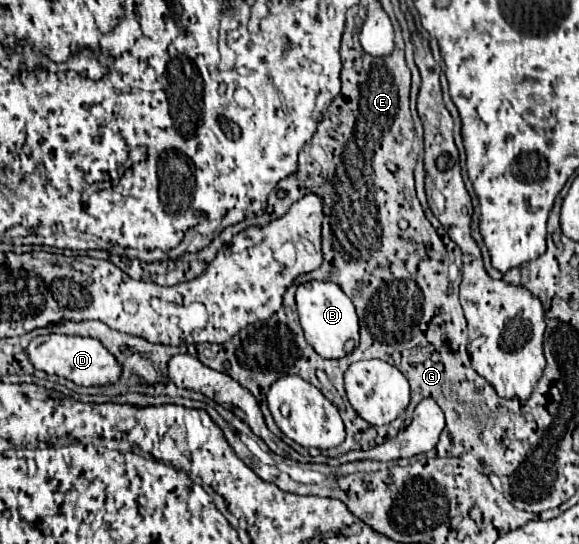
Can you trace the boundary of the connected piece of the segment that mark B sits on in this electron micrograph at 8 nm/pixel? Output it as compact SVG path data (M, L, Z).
M308 281L296 289L296 311L304 329L306 341L324 359L340 359L346 355L344 345L348 339L358 339L358 317L352 299L332 281Z

